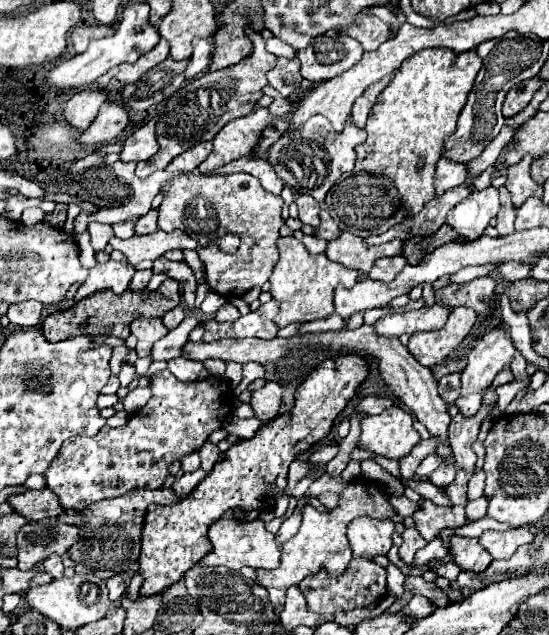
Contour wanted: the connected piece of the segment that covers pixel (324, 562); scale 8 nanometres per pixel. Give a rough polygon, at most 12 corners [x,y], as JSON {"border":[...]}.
{"border":[[359,476],[321,514],[303,508],[277,570],[255,570],[277,610],[289,586],[321,566],[345,572],[353,518],[391,518],[375,481]]}

